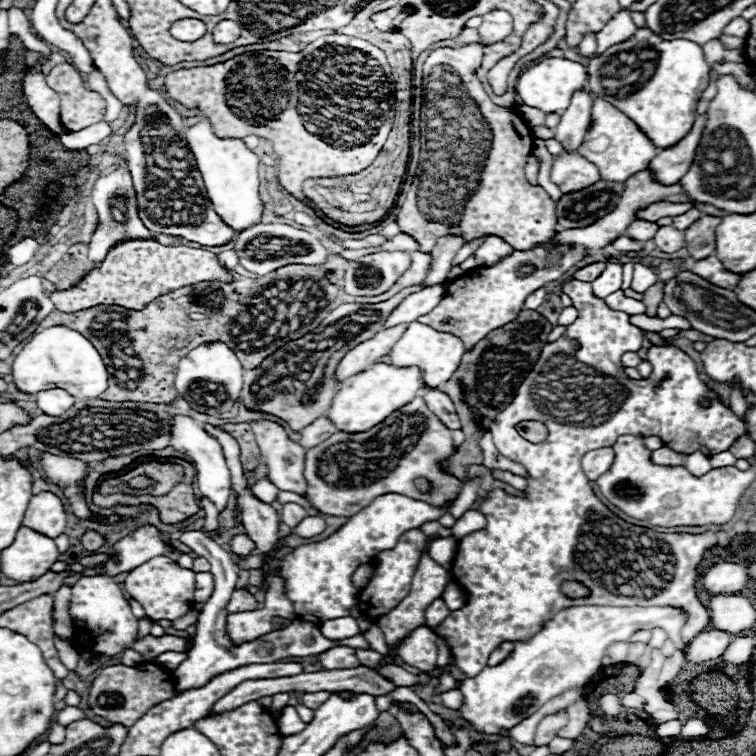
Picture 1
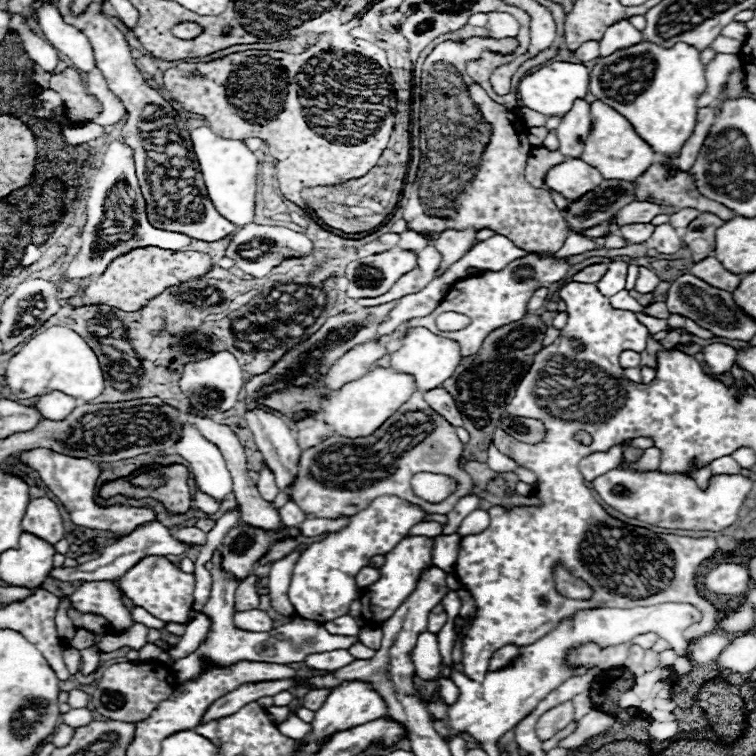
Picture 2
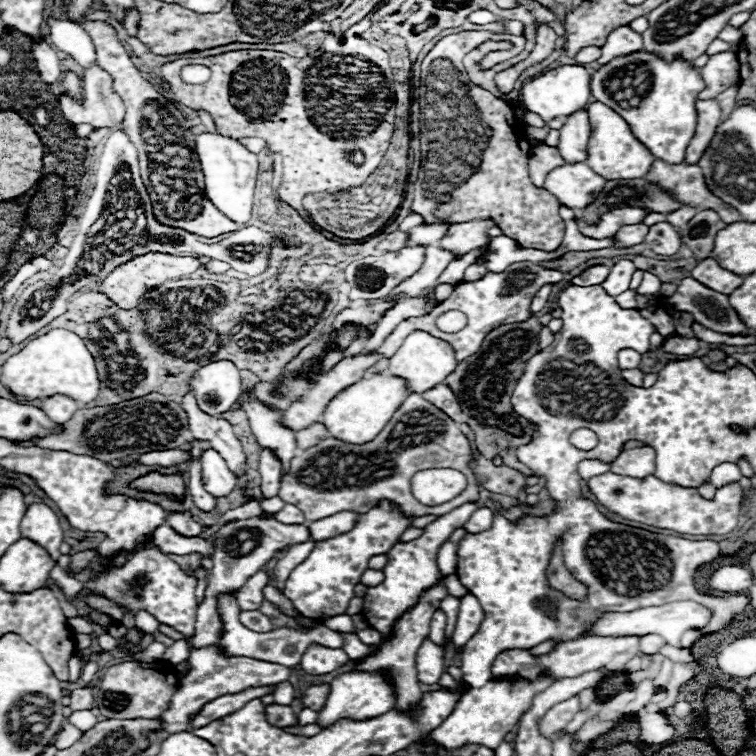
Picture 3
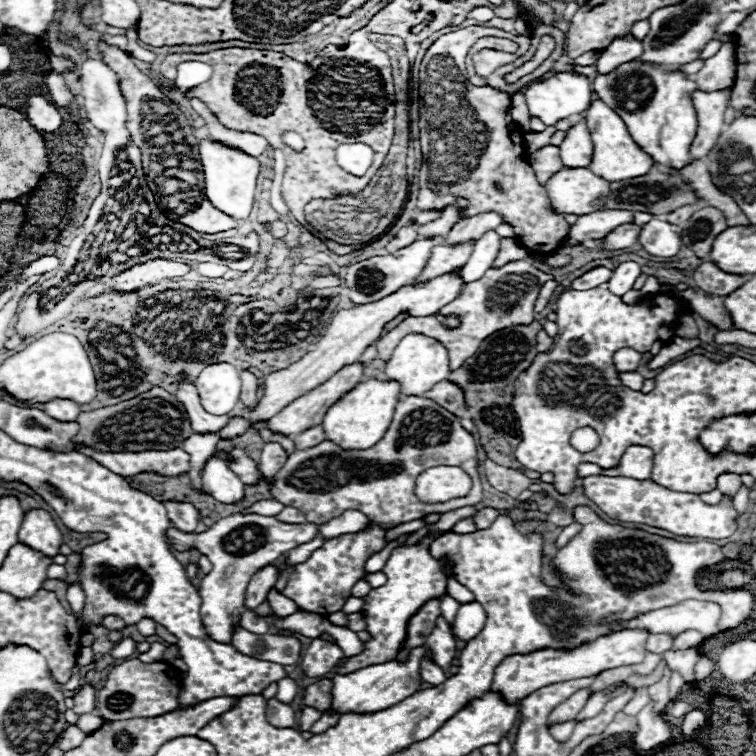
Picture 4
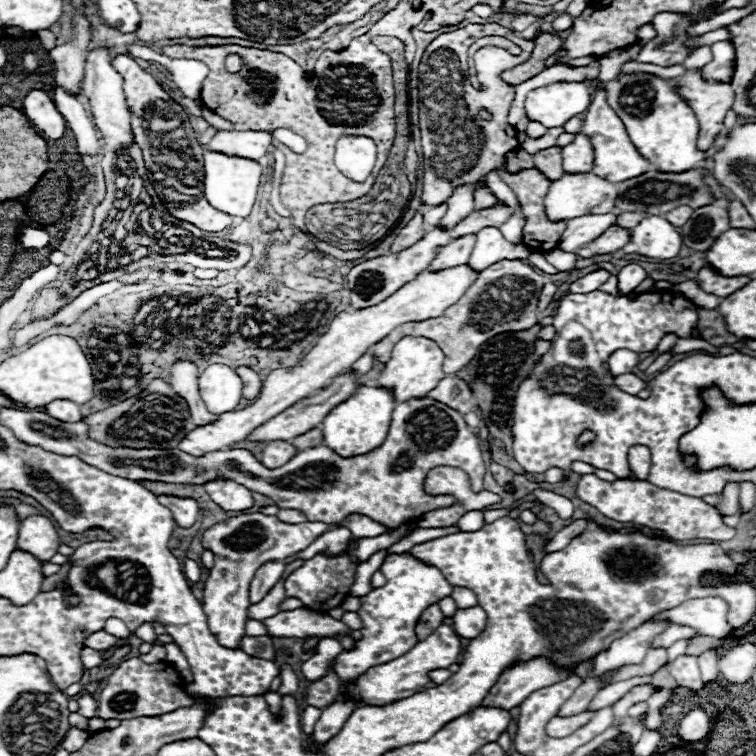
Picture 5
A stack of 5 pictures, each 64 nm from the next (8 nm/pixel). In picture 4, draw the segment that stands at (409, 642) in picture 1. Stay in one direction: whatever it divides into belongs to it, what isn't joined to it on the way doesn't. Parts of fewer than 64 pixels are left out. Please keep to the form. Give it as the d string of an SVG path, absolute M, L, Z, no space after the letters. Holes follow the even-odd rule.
M426 654L426 656L422 658L420 672L422 672L422 680L424 680L424 682L428 682L428 684L434 684L434 686L436 686L436 684L442 684L442 682L446 680L444 670L436 666L436 662L432 660L432 656L430 656L430 654Z

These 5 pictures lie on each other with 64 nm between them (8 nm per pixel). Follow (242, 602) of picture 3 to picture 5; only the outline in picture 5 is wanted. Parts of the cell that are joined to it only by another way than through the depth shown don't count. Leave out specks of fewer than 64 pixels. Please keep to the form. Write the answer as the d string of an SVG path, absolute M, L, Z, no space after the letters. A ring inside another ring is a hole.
M266 562L256 570L250 584L250 604L258 604L274 588L274 584L282 578L284 568L286 564L282 562Z

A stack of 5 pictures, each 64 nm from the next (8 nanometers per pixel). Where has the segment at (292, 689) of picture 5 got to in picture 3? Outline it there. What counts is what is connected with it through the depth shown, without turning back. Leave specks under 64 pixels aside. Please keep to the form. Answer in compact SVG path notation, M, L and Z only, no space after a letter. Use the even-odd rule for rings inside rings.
M290 682L280 684L278 690L274 692L274 702L276 702L276 704L282 704L282 706L288 706L292 700L294 700L294 690L292 690Z

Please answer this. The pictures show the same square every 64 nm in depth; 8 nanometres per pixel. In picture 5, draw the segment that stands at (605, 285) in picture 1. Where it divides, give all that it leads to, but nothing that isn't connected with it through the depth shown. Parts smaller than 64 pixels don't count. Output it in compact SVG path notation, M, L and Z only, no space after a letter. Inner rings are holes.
M632 262L632 264L626 264L616 274L616 278L618 278L618 292L620 294L628 294L628 292L632 292L646 278L646 270L642 266L638 266L638 264Z

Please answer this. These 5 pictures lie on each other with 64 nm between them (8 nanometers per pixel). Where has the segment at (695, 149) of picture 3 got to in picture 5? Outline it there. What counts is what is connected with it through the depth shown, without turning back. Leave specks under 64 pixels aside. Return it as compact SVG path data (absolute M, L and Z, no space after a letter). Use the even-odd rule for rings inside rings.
M702 46L698 50L694 50L694 54L690 54L686 60L684 60L684 68L686 68L686 74L682 76L680 80L680 88L678 88L678 94L682 98L686 98L686 102L690 104L690 108L694 110L698 122L700 122L700 132L698 132L698 150L702 152L708 152L716 140L716 136L720 134L720 130L724 128L724 116L726 112L732 108L732 102L734 102L734 90L730 84L706 84L702 78L700 78L700 70L696 68L702 68L704 64L708 64L708 60L712 60L712 46Z

